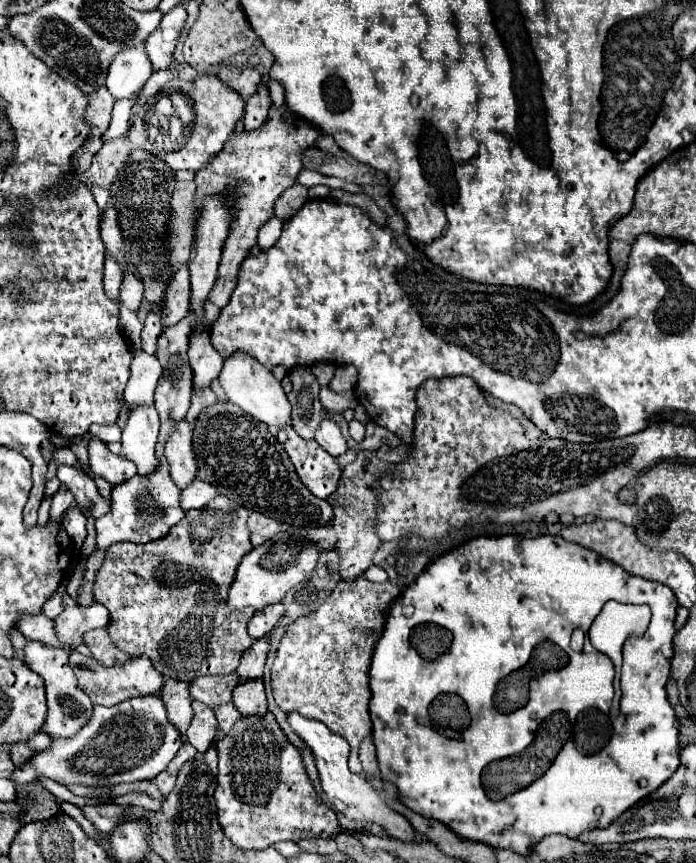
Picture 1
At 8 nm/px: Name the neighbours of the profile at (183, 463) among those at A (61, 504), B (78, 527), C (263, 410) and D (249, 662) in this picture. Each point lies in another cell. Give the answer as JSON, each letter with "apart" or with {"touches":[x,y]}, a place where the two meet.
{"A":"apart","B":"apart","C":"apart","D":"apart"}

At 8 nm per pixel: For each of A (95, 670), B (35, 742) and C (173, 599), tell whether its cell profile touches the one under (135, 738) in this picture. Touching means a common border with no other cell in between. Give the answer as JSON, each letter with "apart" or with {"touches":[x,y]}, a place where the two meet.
{"A":{"touches":[125,700]},"B":{"touches":[43,748]},"C":"apart"}

